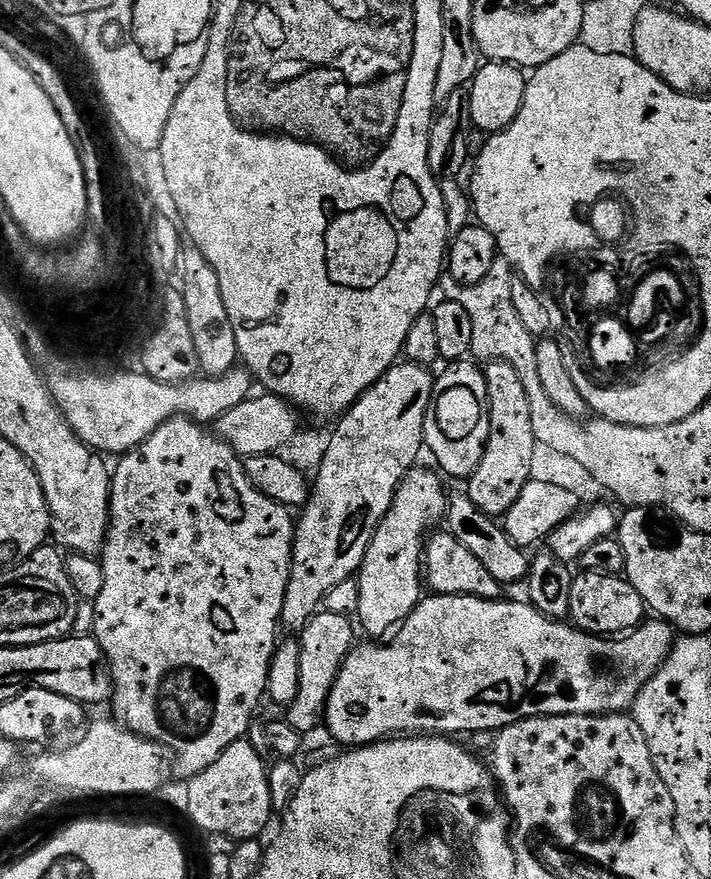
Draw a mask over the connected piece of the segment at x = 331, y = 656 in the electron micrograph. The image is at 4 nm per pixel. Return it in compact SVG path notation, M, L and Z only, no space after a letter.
M321 610L313 616L303 632L299 633L301 670L298 677L298 696L292 704L287 705L286 719L290 726L294 726L294 730L302 734L321 727L324 707L338 670L354 647L351 622L353 624L347 615Z

